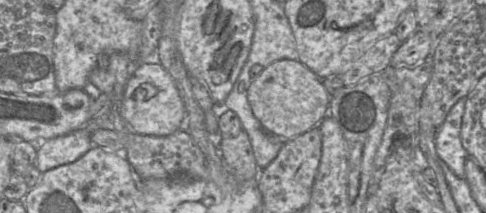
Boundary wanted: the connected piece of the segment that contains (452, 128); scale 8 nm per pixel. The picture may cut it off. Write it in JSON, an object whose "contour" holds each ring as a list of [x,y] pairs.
{"contour":[[[466,97],[459,99],[453,105],[435,135],[438,156],[460,178],[464,178],[465,162],[469,157],[460,137],[465,104]]]}

